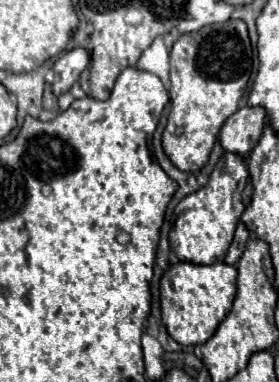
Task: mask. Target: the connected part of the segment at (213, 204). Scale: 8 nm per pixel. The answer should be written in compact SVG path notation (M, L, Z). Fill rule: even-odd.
M224 153L218 165L214 167L208 185L200 187L196 193L184 197L174 209L174 225L170 231L170 249L184 263L212 265L224 261L224 255L232 243L234 229L244 213L242 189L248 181L248 169L240 155Z

